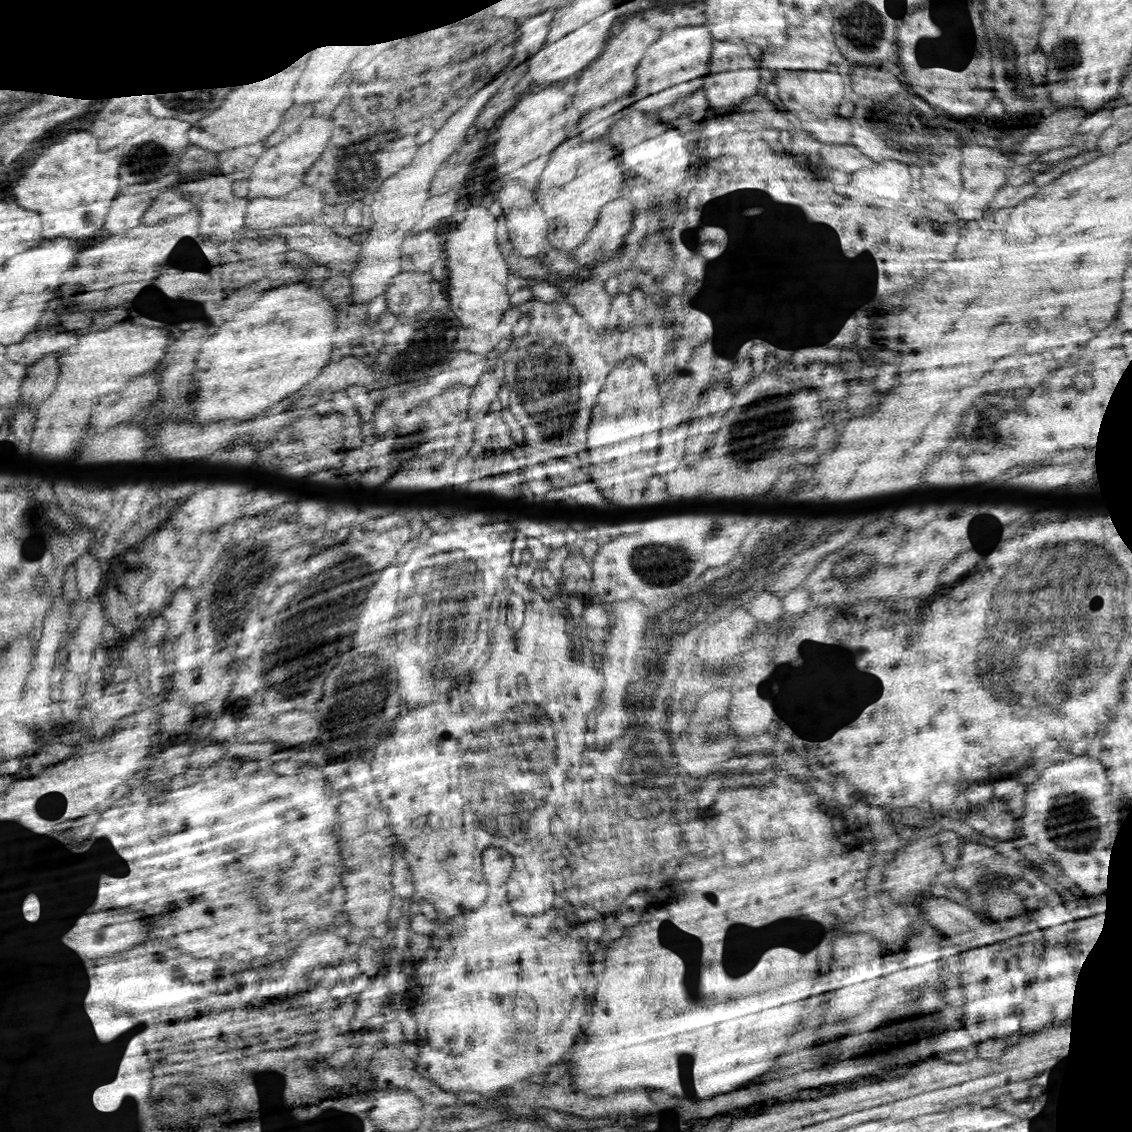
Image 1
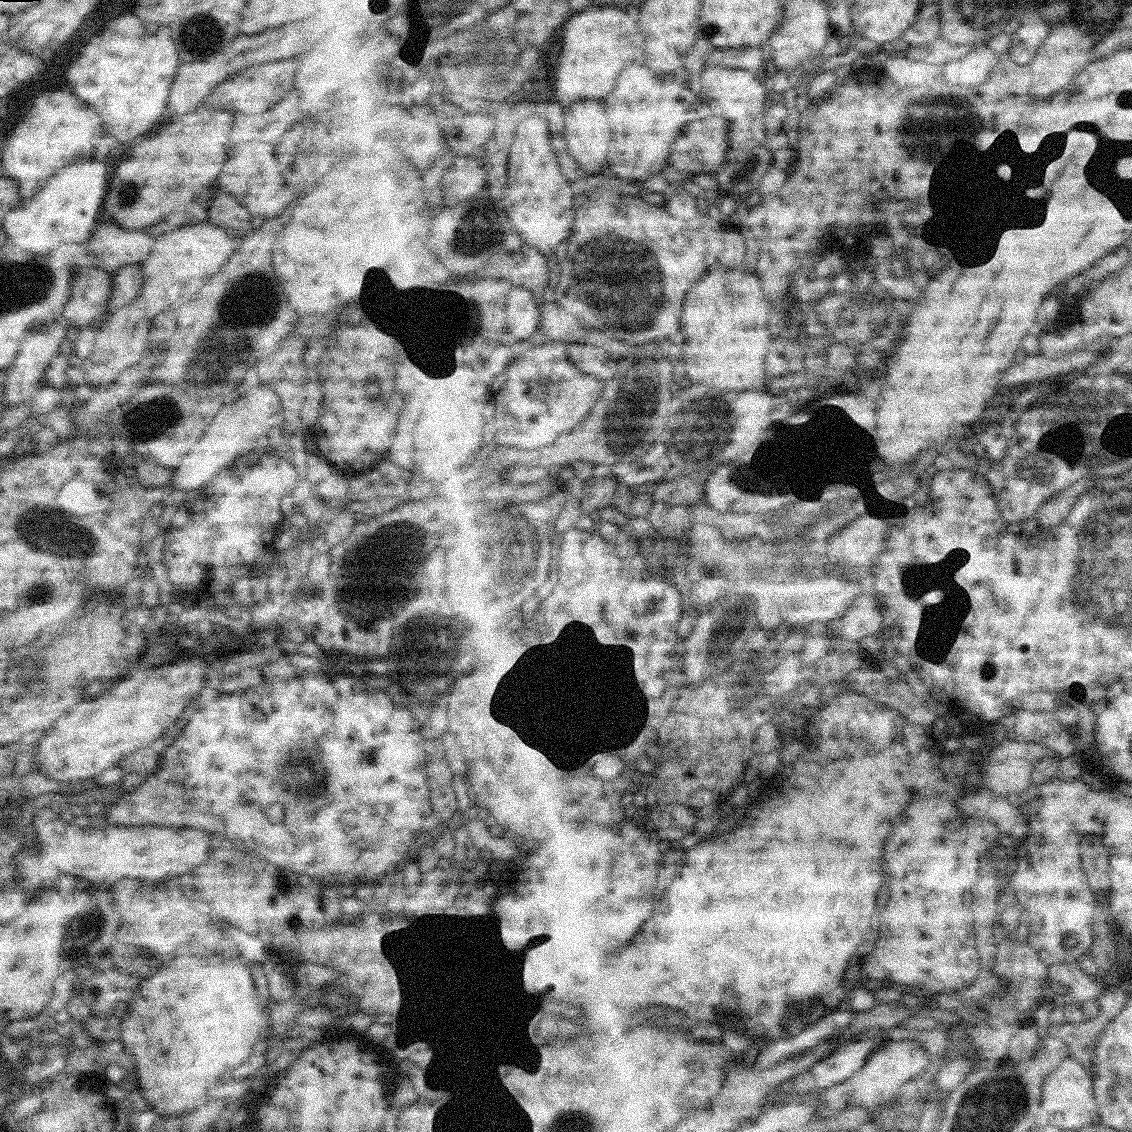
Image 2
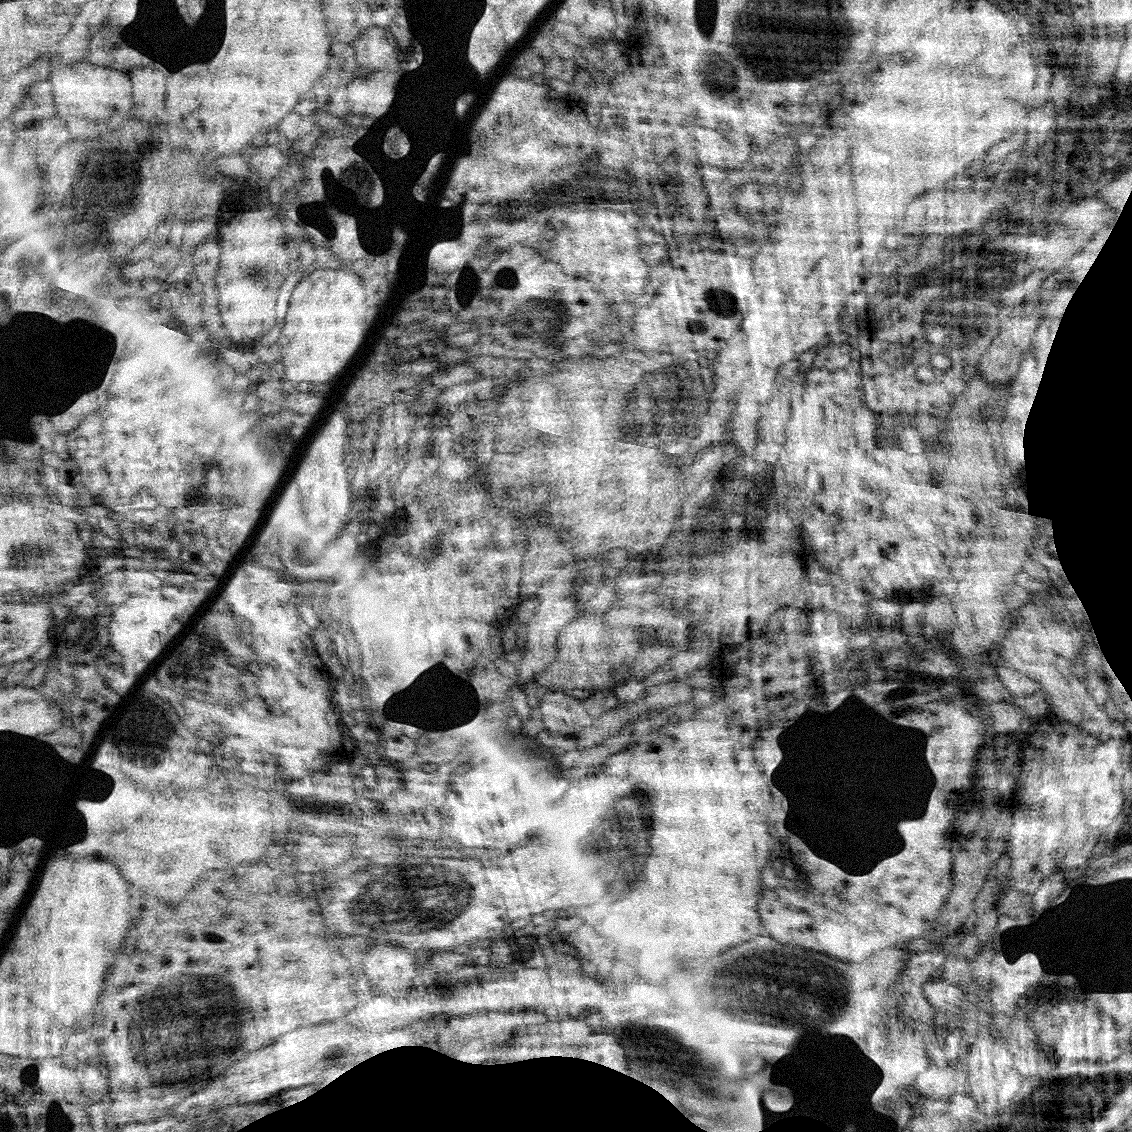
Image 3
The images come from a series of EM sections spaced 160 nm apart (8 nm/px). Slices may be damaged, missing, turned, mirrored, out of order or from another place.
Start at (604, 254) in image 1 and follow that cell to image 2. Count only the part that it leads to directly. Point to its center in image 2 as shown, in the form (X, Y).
(703, 149)

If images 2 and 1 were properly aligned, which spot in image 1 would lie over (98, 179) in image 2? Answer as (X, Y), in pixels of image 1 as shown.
(35, 282)

